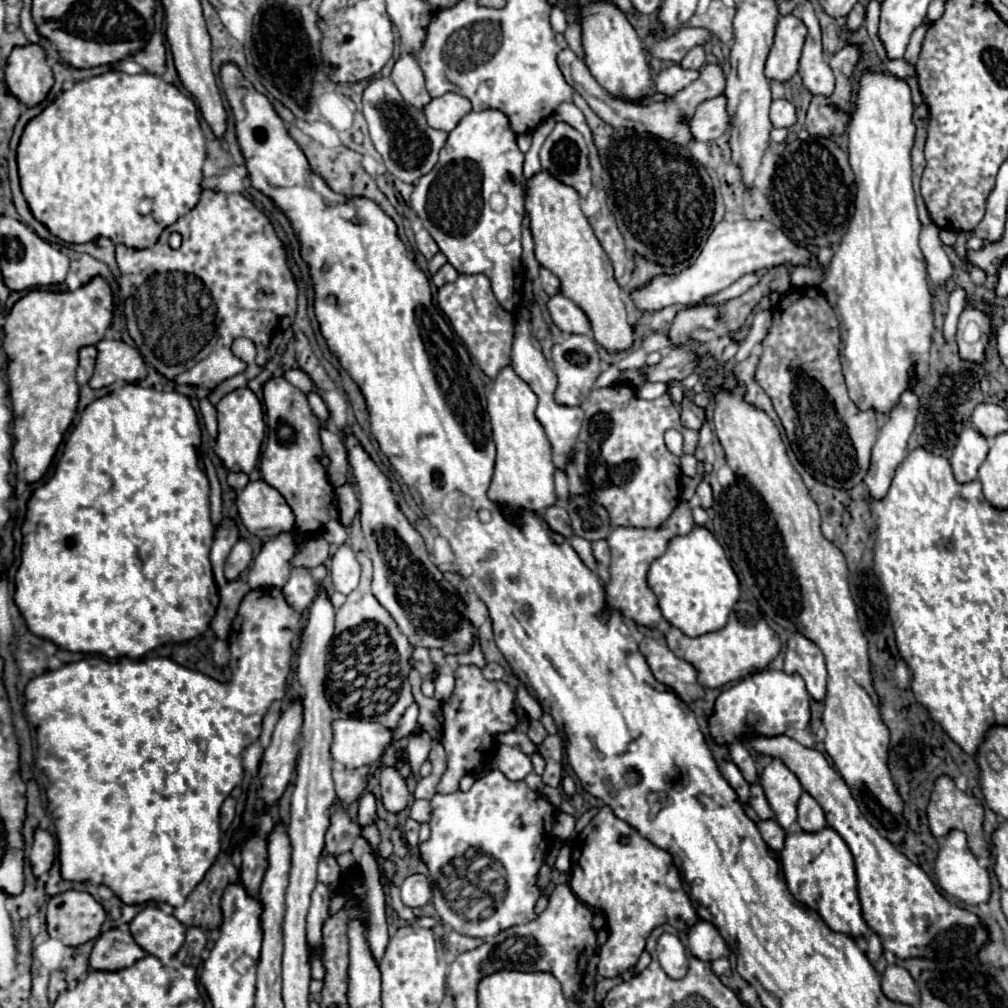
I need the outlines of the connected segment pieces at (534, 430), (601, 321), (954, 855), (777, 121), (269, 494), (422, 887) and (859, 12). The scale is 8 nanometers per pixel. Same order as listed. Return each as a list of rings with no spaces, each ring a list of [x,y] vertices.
[[[503,366],[489,388],[487,414],[497,446],[495,474],[489,488],[489,498],[505,506],[505,514],[513,514],[515,510],[541,512],[543,508],[557,504],[553,488],[555,466],[551,462],[551,444],[543,426],[535,418],[535,408],[537,396],[531,392],[529,384],[521,380],[511,366]]]
[[[539,172],[527,182],[525,210],[531,218],[531,234],[539,264],[561,280],[559,292],[585,312],[593,340],[609,354],[631,348],[635,342],[635,330],[627,320],[627,308],[621,300],[621,288],[613,276],[613,264],[581,210],[579,194],[551,178],[547,172]]]
[[[951,830],[945,838],[943,844],[935,856],[935,876],[939,886],[949,894],[959,898],[965,904],[981,904],[989,900],[991,894],[991,882],[989,882],[989,874],[987,870],[983,870],[977,864],[977,858],[971,854],[971,850],[967,848],[967,838],[965,832],[961,830]]]
[[[775,100],[771,106],[771,122],[775,128],[793,128],[797,122],[797,110],[789,100]]]
[[[265,480],[249,482],[237,496],[237,508],[245,528],[261,540],[293,532],[295,528],[291,506]]]
[[[413,874],[405,878],[405,882],[401,884],[401,900],[405,906],[409,908],[425,906],[429,898],[431,898],[431,888],[429,888],[429,880],[423,874]]]
[[[855,4],[853,10],[851,10],[851,12],[847,14],[847,18],[845,18],[845,30],[847,30],[847,32],[855,32],[855,30],[861,26],[863,18],[865,18],[865,8],[863,8],[861,4]]]

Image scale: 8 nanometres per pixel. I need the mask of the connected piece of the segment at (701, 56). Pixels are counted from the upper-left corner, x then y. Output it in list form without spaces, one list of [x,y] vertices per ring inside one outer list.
[[[695,46],[691,48],[691,52],[687,52],[687,56],[681,60],[681,66],[683,68],[703,68],[705,64],[705,52],[703,52],[703,46]]]

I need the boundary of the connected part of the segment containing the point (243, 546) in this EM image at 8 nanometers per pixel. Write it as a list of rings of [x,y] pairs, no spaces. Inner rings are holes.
[[[239,540],[233,548],[231,548],[231,554],[225,562],[225,578],[227,580],[235,580],[251,562],[251,546],[245,542],[245,540]]]

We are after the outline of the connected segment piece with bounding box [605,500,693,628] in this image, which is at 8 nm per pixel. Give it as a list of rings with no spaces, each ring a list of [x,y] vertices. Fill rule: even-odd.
[[[685,500],[683,504],[673,510],[673,514],[659,526],[659,528],[615,528],[609,536],[609,548],[611,548],[611,566],[609,566],[609,584],[605,584],[605,602],[609,608],[623,614],[623,618],[633,620],[637,626],[645,628],[657,628],[663,620],[661,610],[657,606],[657,598],[647,586],[647,570],[649,564],[663,556],[667,542],[677,534],[687,534],[693,528],[693,516],[691,508]]]

